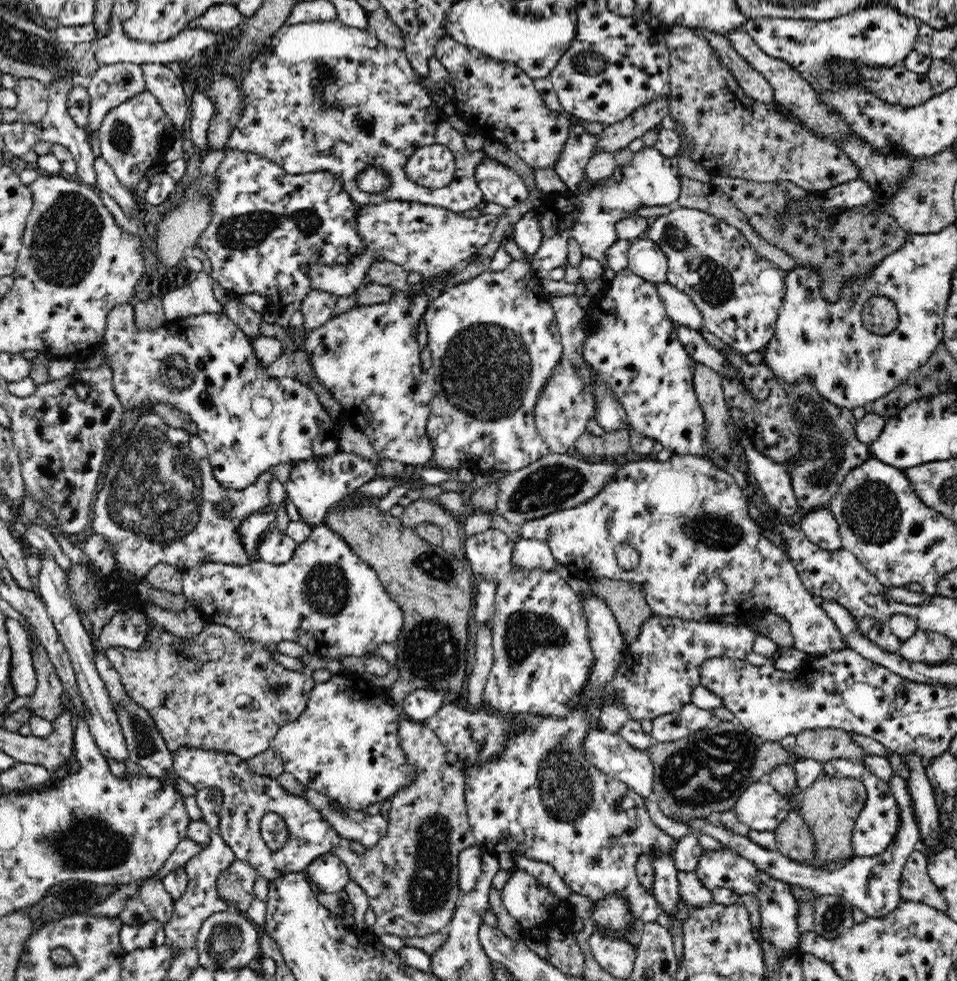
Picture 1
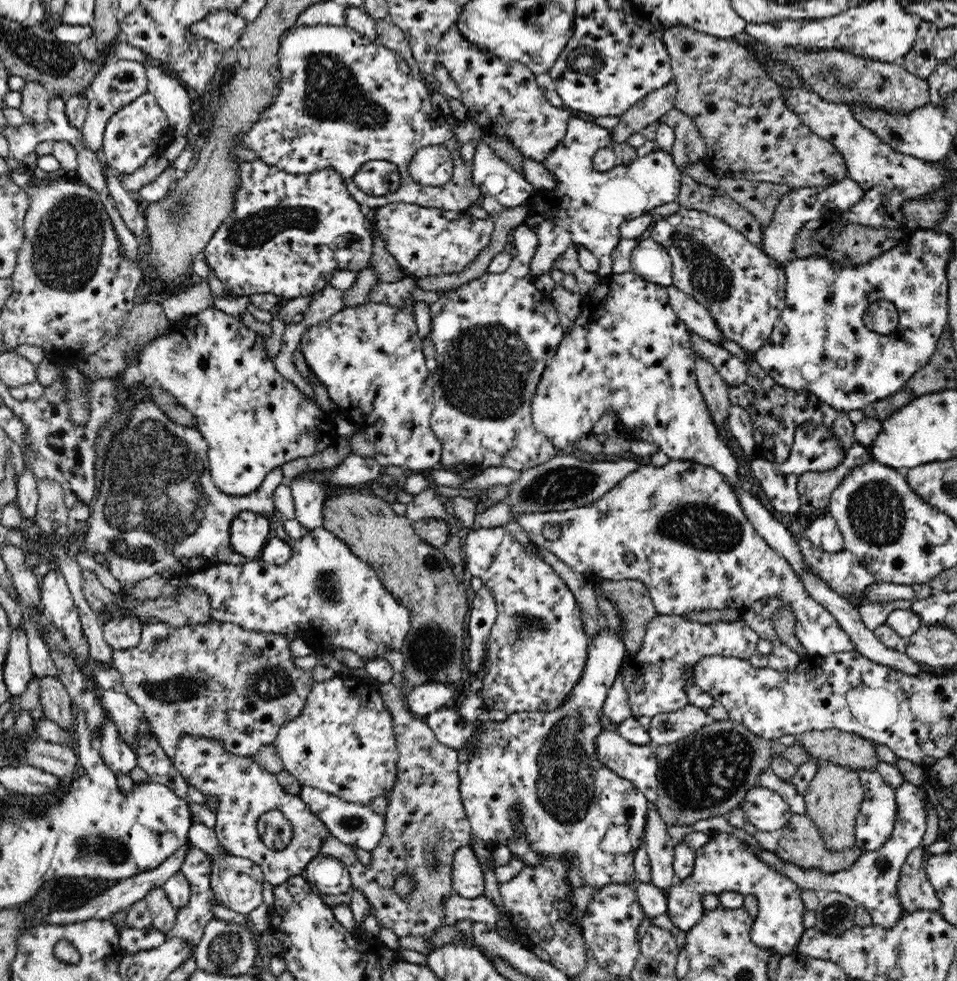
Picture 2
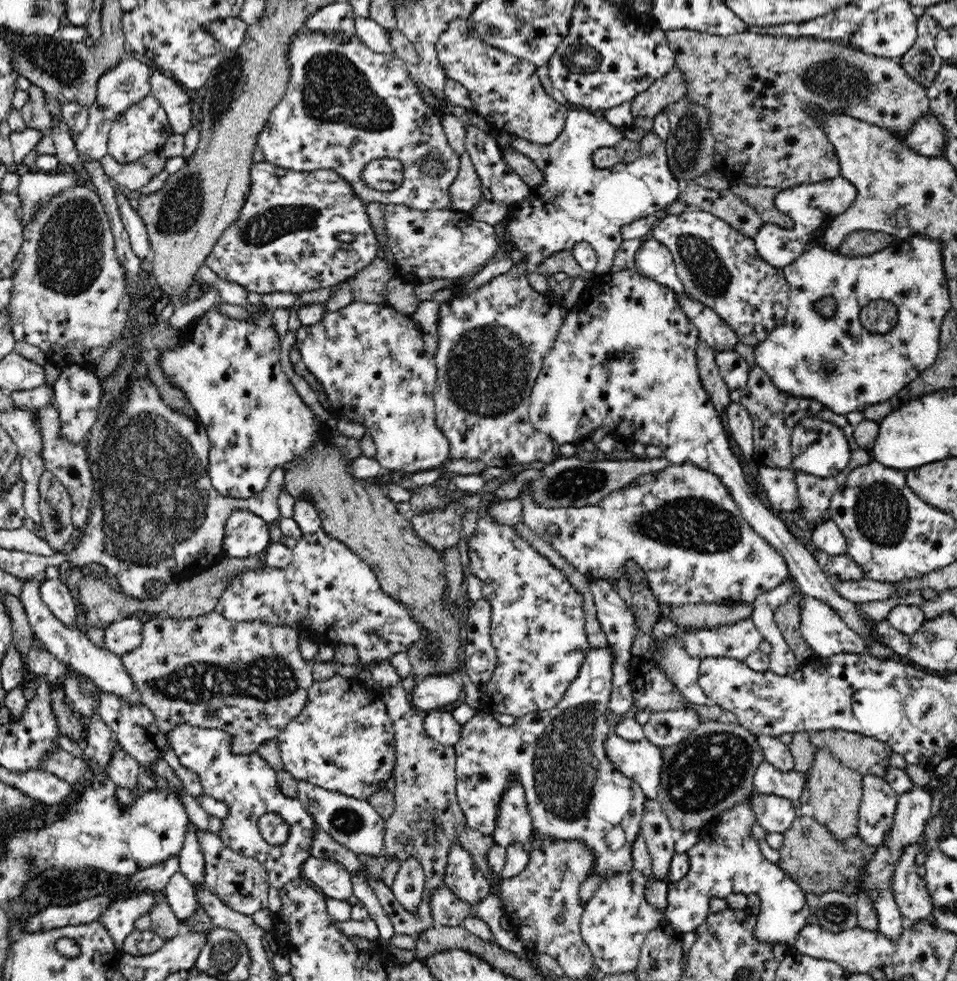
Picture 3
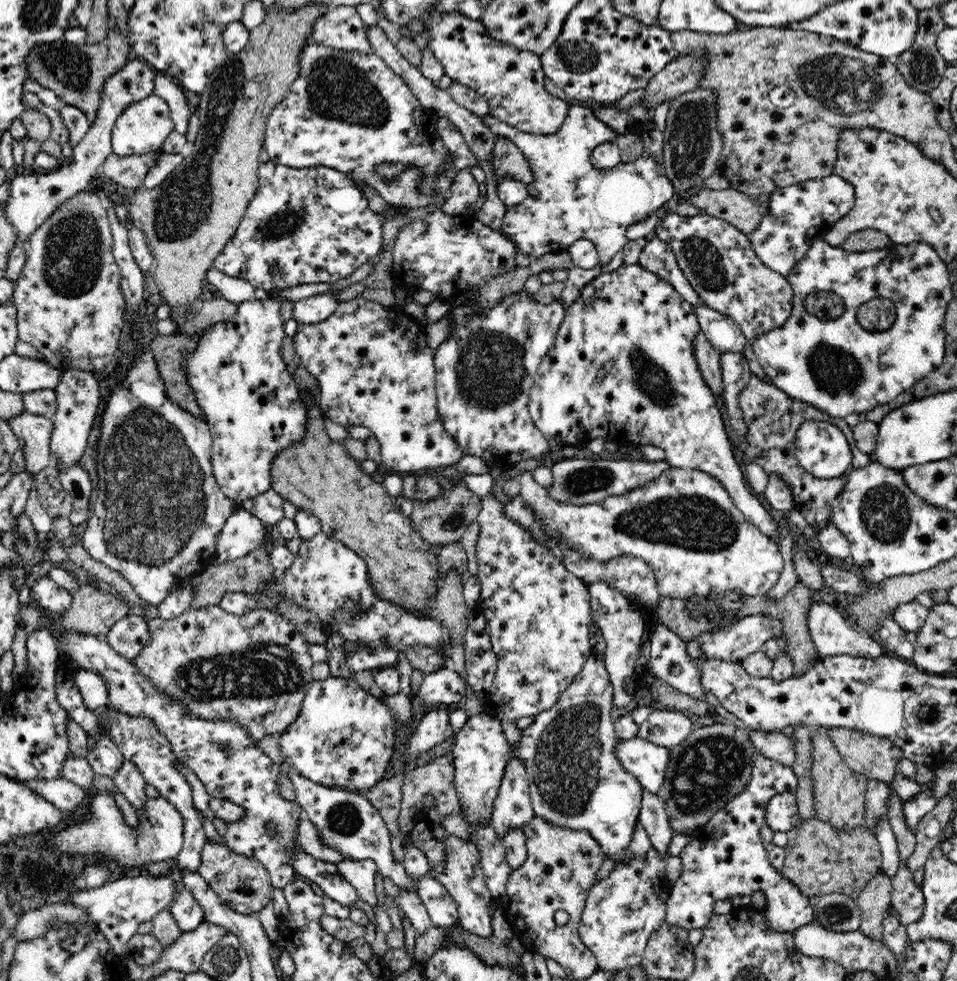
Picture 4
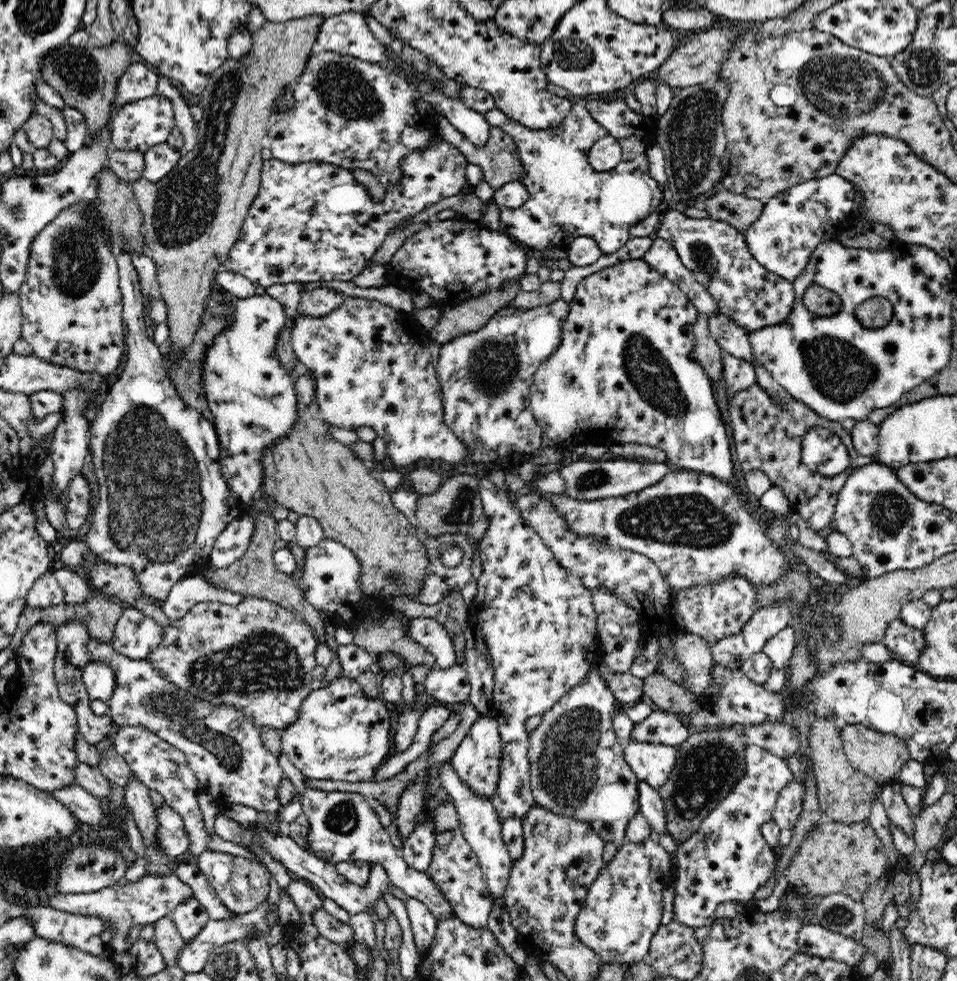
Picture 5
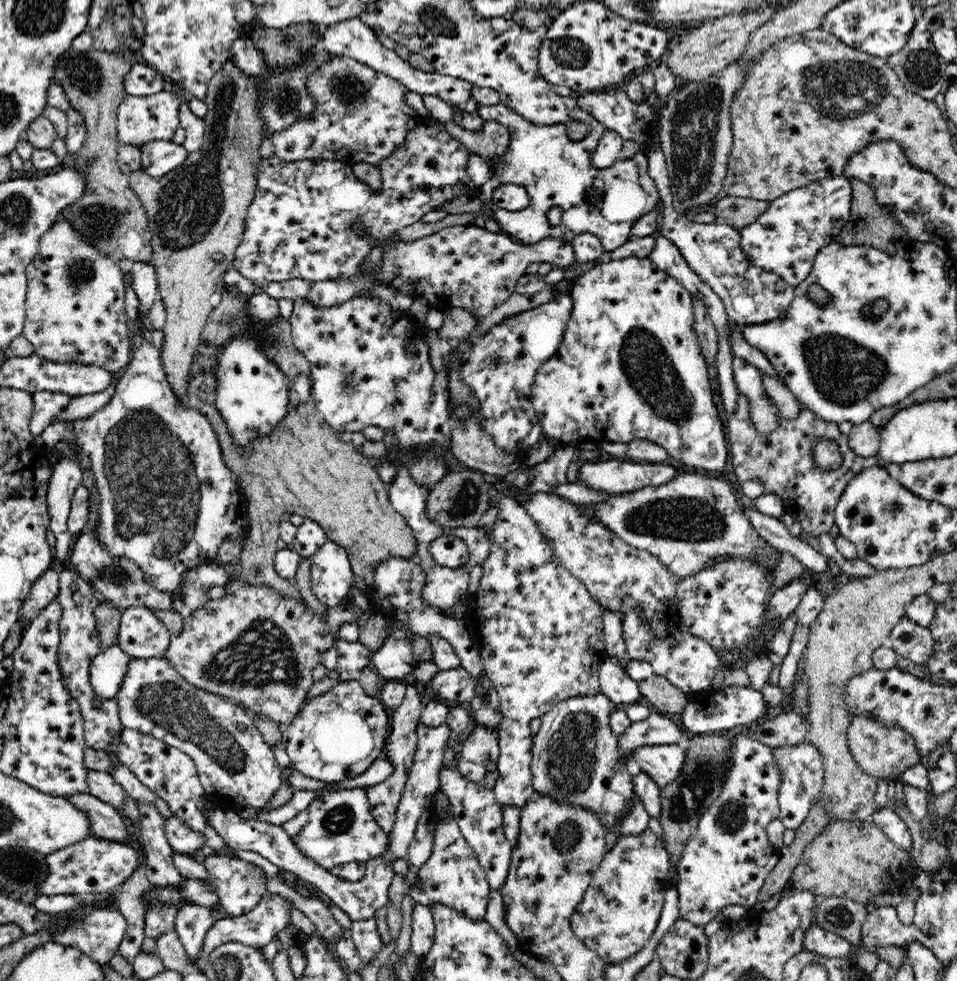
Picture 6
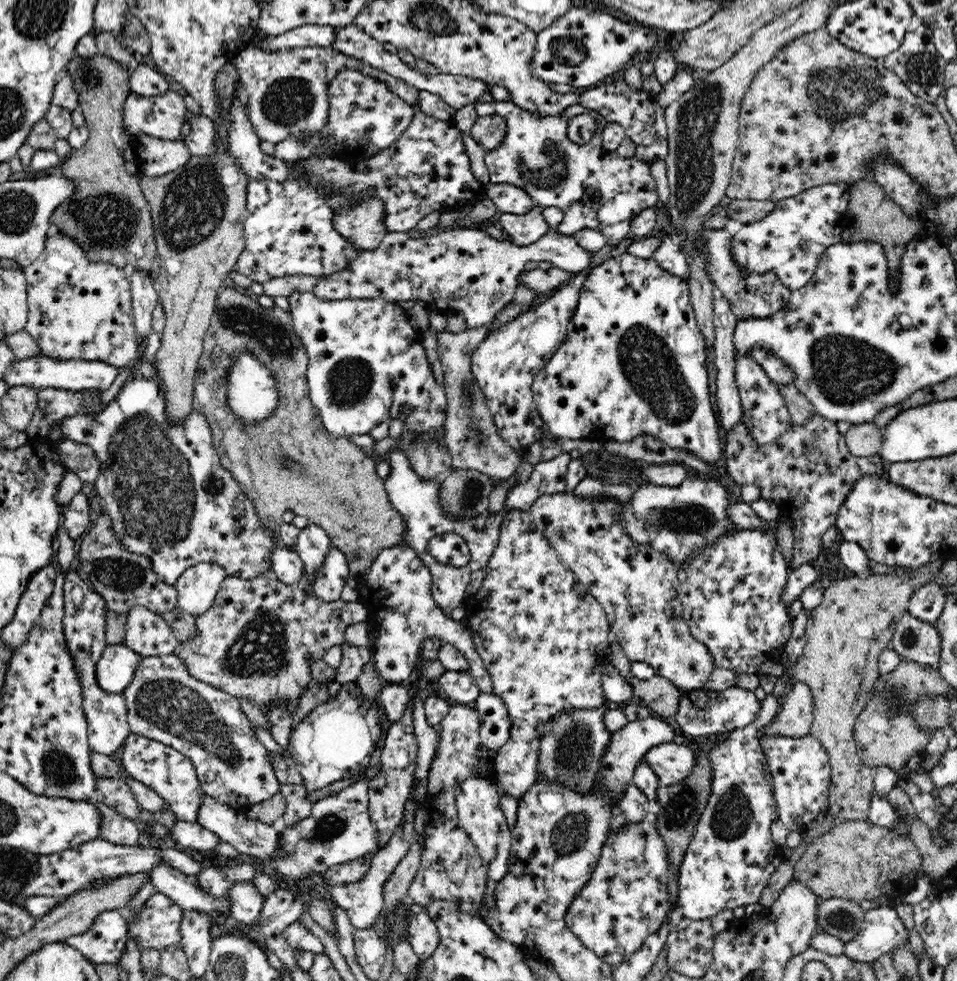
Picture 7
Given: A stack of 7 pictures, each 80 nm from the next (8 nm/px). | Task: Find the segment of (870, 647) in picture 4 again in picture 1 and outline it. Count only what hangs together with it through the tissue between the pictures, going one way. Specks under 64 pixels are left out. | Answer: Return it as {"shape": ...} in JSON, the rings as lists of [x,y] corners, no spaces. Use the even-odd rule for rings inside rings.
{"shape":[[[672,455],[670,460],[666,462],[656,461],[654,457],[648,457],[646,460],[627,462],[622,465],[615,474],[615,477],[608,482],[606,486],[594,497],[581,505],[572,507],[568,510],[561,510],[553,514],[541,518],[527,520],[521,525],[521,534],[524,539],[544,541],[548,544],[552,555],[560,565],[568,567],[570,572],[574,574],[576,579],[589,580],[597,578],[608,578],[610,580],[618,580],[634,583],[642,587],[644,595],[646,595],[646,603],[650,606],[654,615],[662,617],[676,617],[684,620],[703,620],[708,614],[738,614],[738,612],[766,612],[772,611],[790,622],[791,633],[795,640],[797,650],[806,653],[808,656],[822,656],[823,654],[834,653],[836,651],[849,648],[845,642],[843,634],[836,626],[836,623],[826,614],[826,611],[817,602],[817,599],[804,587],[794,564],[785,552],[778,549],[768,538],[764,537],[758,524],[750,515],[748,508],[748,499],[742,495],[742,490],[734,481],[732,475],[726,473],[723,469],[716,466],[710,459],[694,455]],[[628,544],[632,546],[639,555],[638,569],[624,570],[618,565],[618,557],[616,557],[616,548]]]}

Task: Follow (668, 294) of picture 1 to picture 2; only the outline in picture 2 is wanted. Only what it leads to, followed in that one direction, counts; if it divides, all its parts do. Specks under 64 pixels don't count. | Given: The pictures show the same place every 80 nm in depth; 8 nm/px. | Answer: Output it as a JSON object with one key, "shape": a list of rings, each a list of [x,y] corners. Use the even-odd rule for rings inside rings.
{"shape":[[[675,286],[667,287],[667,291],[674,313],[684,320],[684,324],[710,343],[723,346],[723,342],[728,338],[725,338],[725,334],[710,315],[710,310]]]}

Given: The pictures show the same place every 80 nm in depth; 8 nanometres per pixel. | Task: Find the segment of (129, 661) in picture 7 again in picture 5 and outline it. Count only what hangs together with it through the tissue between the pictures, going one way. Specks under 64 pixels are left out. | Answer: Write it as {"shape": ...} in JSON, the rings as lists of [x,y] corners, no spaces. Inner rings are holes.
{"shape":[[[93,661],[86,666],[82,680],[92,700],[103,700],[107,703],[116,686],[116,670],[108,661]]]}

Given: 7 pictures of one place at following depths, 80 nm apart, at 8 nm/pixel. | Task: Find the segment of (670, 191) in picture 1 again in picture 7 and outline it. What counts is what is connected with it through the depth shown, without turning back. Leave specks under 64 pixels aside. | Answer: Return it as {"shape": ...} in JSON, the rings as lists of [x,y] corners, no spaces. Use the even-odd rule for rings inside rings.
{"shape":[[[509,102],[474,103],[479,116],[498,115],[506,122],[506,136],[500,146],[486,151],[484,162],[490,172],[490,183],[505,183],[516,186],[530,195],[532,210],[525,215],[499,212],[499,219],[505,236],[516,246],[528,246],[550,229],[543,216],[545,208],[559,208],[563,219],[557,231],[572,236],[583,228],[596,228],[609,238],[611,244],[617,244],[630,236],[630,222],[640,210],[652,208],[659,200],[656,179],[652,177],[650,165],[642,160],[622,158],[616,150],[606,152],[603,147],[602,133],[606,119],[582,105],[568,106],[558,115],[540,115],[528,112]],[[578,114],[593,116],[597,129],[591,140],[585,144],[574,143],[567,135],[568,122]]]}

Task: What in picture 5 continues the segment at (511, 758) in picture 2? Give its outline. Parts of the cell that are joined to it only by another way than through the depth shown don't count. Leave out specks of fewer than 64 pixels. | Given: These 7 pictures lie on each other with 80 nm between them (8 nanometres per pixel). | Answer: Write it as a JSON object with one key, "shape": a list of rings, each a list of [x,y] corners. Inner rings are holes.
{"shape":[[[598,666],[597,668],[592,668],[592,670],[588,671],[587,677],[574,688],[571,688],[560,700],[550,709],[547,710],[542,715],[541,724],[532,732],[532,734],[529,734],[529,749],[527,752],[527,755],[529,756],[529,761],[531,764],[531,789],[532,793],[534,794],[535,802],[540,806],[545,806],[548,810],[551,810],[552,812],[555,812],[556,814],[563,814],[564,816],[571,816],[572,818],[577,818],[578,820],[581,820],[582,822],[587,822],[588,824],[591,824],[591,827],[605,840],[605,842],[615,842],[616,844],[621,844],[625,842],[625,834],[624,834],[624,828],[626,824],[628,824],[630,818],[636,814],[636,810],[639,810],[639,795],[638,795],[638,780],[639,778],[636,776],[636,774],[633,773],[633,770],[629,767],[629,764],[626,762],[626,759],[624,758],[624,751],[623,747],[624,745],[622,742],[620,742],[619,738],[616,736],[616,733],[613,729],[612,724],[612,711],[614,709],[614,705],[616,703],[616,699],[614,699],[614,695],[612,695],[612,691],[608,689],[608,685],[600,679],[600,675],[598,675]],[[480,717],[467,732],[467,735],[458,745],[448,766],[449,771],[455,771],[465,785],[474,790],[476,795],[495,796],[497,782],[500,778],[500,758],[502,754],[499,726],[496,720],[490,717]]]}

